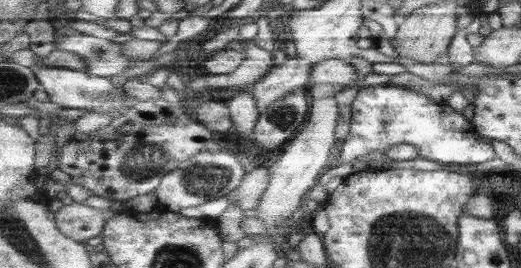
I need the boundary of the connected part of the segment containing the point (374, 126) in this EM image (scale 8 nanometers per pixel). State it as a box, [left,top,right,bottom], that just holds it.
[332,83,495,166]

